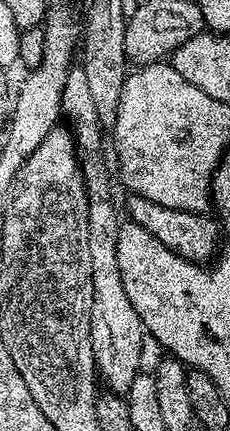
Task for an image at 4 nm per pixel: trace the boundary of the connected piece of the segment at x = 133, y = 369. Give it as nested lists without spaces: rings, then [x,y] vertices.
[[[97,156],[82,160],[83,184],[87,186],[87,208],[89,209],[89,258],[93,264],[93,309],[91,310],[91,344],[95,358],[95,370],[108,392],[126,396],[133,381],[141,373],[143,363],[143,339],[145,332],[133,301],[121,285],[121,271],[117,269],[117,237],[121,226],[121,215],[110,203],[111,179]]]

